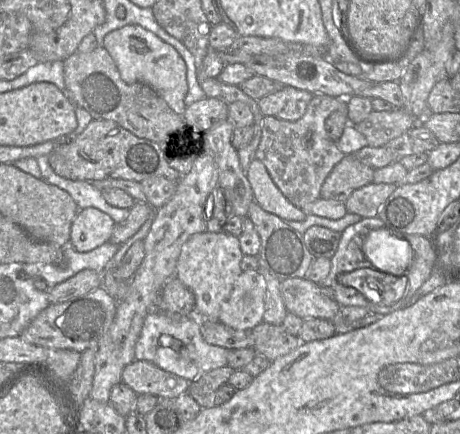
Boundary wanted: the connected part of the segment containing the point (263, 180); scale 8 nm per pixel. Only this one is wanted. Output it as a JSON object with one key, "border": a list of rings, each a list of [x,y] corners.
{"border":[[[255,158],[246,172],[254,200],[261,208],[284,221],[303,221],[306,214],[302,208],[291,203],[273,182],[265,165]]]}

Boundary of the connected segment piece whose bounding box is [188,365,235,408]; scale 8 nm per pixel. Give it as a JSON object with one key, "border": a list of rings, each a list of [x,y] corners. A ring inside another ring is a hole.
{"border":[[[228,365],[208,371],[190,383],[188,393],[202,408],[214,407],[216,391],[234,372]]]}

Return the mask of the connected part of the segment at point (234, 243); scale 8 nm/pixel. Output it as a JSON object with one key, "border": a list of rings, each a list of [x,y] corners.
{"border":[[[199,232],[192,235],[182,246],[177,261],[176,277],[188,287],[195,295],[196,310],[201,314],[203,320],[218,321],[222,304],[229,298],[233,285],[242,273],[240,262],[243,253],[240,248],[238,237],[221,232]]]}

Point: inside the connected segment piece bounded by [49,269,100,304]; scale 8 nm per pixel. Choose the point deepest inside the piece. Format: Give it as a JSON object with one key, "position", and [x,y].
{"position":[86,280]}

